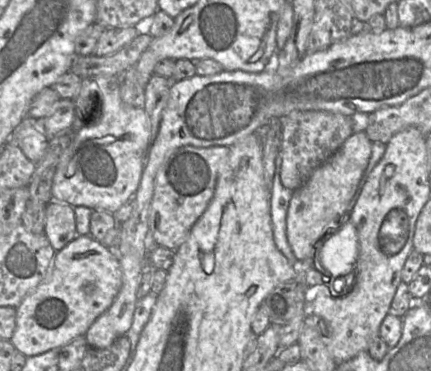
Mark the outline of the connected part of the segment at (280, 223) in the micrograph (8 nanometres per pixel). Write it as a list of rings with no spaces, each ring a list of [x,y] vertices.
[[[279,154],[275,159],[275,173],[270,189],[270,214],[273,229],[273,239],[277,249],[286,257],[291,264],[298,261],[287,240],[286,217],[289,202],[293,195],[292,190],[286,189],[280,180],[281,158]]]

